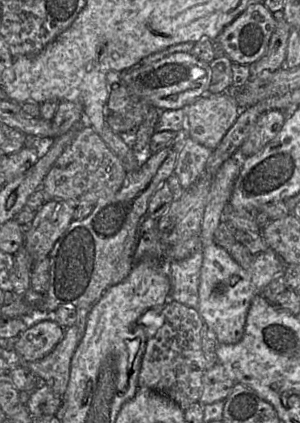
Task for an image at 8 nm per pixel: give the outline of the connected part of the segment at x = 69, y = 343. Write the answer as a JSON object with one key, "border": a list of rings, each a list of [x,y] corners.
{"border":[[[91,307],[76,309],[76,323],[64,330],[64,335],[55,348],[42,359],[28,362],[28,368],[38,380],[60,397],[63,397],[67,389],[71,359],[83,338],[90,309]]]}

